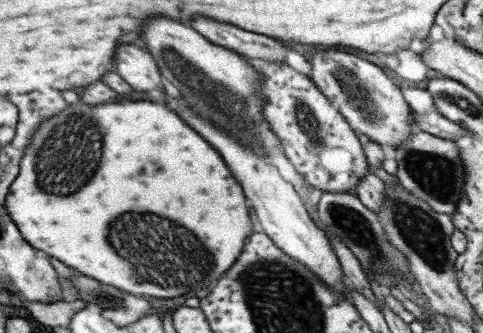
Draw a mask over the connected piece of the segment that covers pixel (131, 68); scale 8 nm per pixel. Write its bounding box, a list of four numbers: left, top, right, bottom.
[114,44,165,92]

